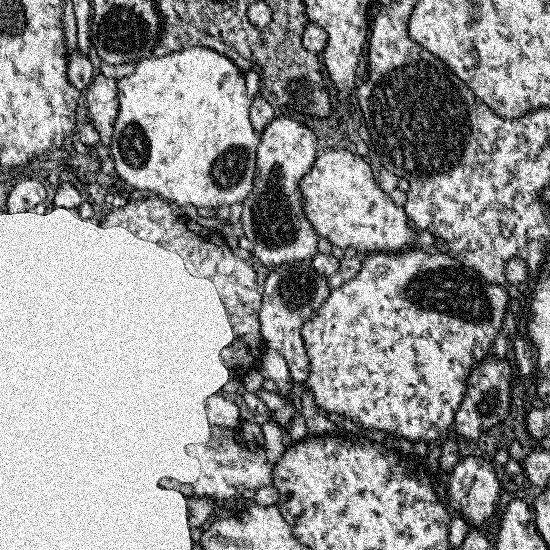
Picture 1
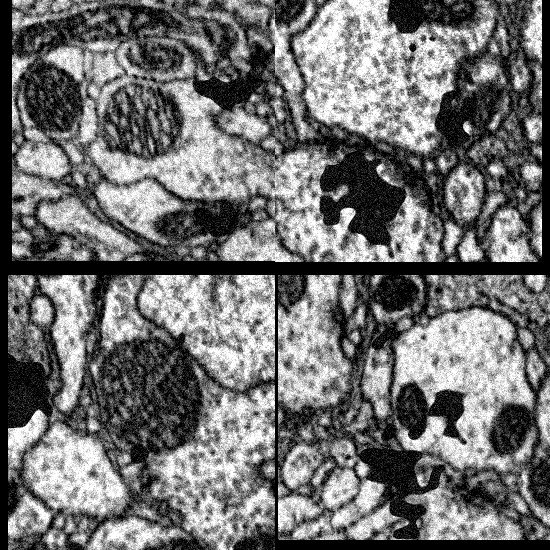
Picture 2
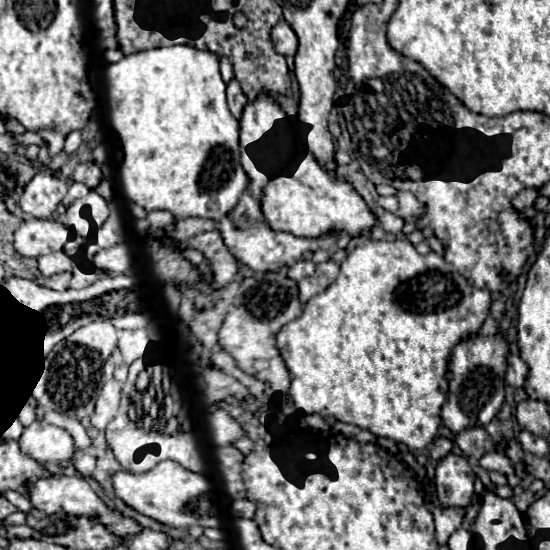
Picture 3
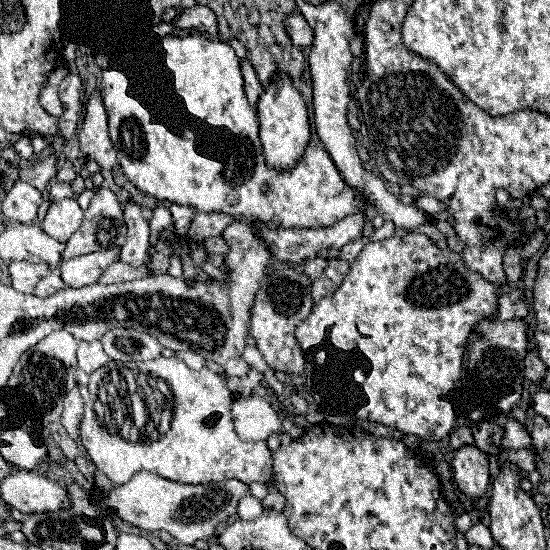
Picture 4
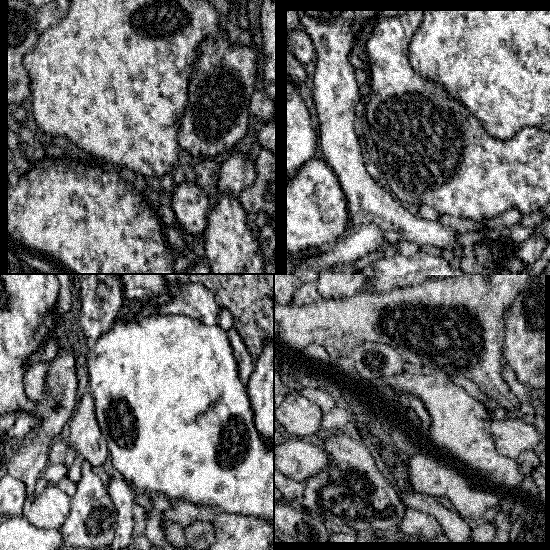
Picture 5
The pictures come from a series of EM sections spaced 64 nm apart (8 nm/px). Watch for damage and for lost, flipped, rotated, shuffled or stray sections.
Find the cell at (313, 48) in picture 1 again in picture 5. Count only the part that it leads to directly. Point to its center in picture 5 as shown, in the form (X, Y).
(300, 45)

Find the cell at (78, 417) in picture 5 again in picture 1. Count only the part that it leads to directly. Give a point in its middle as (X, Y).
(102, 99)

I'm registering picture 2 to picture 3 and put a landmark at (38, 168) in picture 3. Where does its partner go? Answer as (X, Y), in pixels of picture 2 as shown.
(296, 438)

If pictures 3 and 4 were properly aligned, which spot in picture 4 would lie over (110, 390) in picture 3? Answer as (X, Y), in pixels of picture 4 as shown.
(75, 401)

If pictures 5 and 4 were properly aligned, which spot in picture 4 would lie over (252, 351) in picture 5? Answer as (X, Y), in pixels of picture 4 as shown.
(259, 69)

